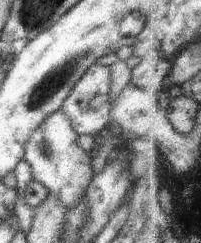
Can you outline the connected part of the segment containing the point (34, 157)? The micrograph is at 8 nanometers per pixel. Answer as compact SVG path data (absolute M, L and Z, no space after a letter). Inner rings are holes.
M55 110L40 123L24 145L23 160L31 167L32 179L56 196L60 204L69 211L74 204L81 202L93 176L91 170L92 155L81 149L77 143L78 134L63 111Z

